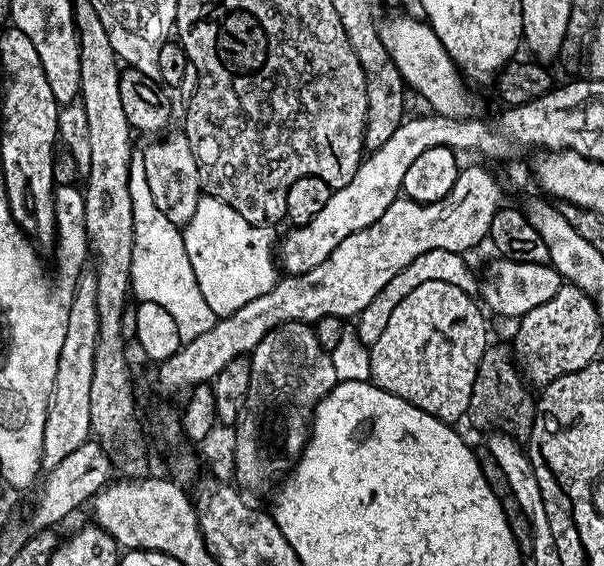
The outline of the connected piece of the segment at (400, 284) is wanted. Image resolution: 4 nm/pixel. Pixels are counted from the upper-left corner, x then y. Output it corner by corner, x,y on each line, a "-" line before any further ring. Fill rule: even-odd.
427,250
424,254
419,254
414,262
405,266
399,274
395,274
390,282
384,286
383,290
368,303
355,322
358,338
362,343
371,345
383,334
384,327
387,326
388,319
391,318
392,311
399,306
403,299
411,294
418,286
423,286
426,282
448,282
451,286
458,286
464,293
475,296
480,293
480,279
475,276
467,259
462,253
449,250

